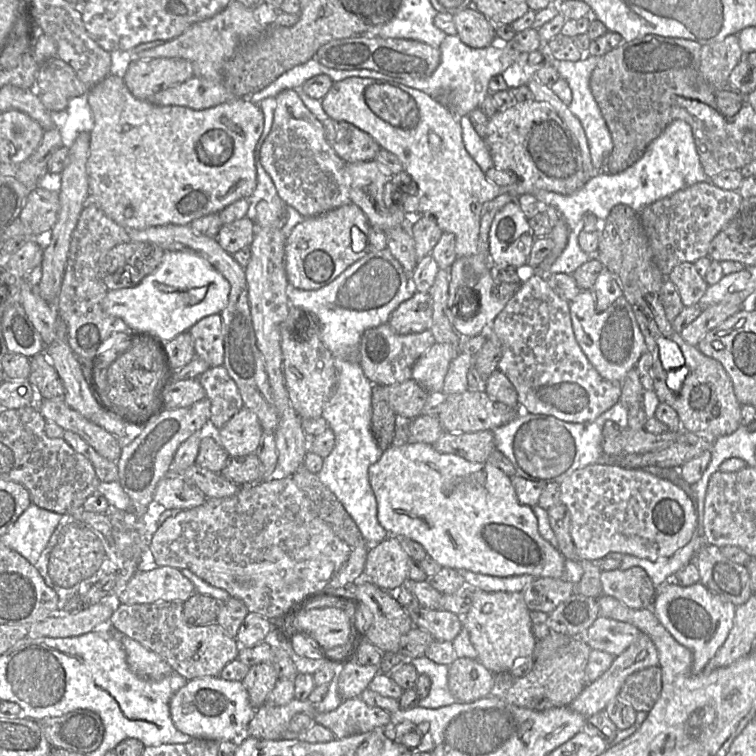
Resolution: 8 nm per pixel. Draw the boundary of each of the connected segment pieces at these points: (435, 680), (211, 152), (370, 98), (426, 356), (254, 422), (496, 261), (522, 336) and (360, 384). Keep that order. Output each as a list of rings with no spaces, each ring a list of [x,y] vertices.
[[[425,656],[414,658],[410,663],[418,674],[425,674],[431,680],[427,697],[419,701],[418,707],[437,709],[457,703],[448,686],[448,666],[437,664]]]
[[[109,74],[89,90],[90,105],[94,127],[90,132],[89,156],[86,164],[90,201],[96,203],[115,223],[126,230],[144,230],[150,227],[168,224],[190,225],[192,221],[212,213],[220,213],[225,207],[242,198],[252,197],[258,181],[255,165],[255,148],[264,127],[264,114],[260,106],[249,98],[232,98],[217,106],[194,110],[184,106],[159,106],[150,100],[135,98],[122,77]]]
[[[349,77],[333,82],[328,93],[321,99],[322,107],[329,118],[348,122],[370,135],[381,147],[396,155],[403,171],[416,183],[419,194],[419,212],[435,218],[443,232],[452,233],[456,239],[457,257],[473,255],[477,250],[482,210],[485,204],[502,194],[517,198],[533,194],[536,188],[519,180],[509,186],[491,183],[478,164],[465,149],[462,129],[456,117],[439,101],[428,94],[407,87],[394,80],[383,81],[372,78]]]
[[[435,343],[414,364],[412,379],[428,393],[442,391],[450,362],[461,352],[447,343]]]
[[[243,407],[215,434],[230,457],[239,457],[255,453],[264,430],[257,415]]]
[[[516,199],[507,203],[494,217],[489,233],[491,265],[527,265],[536,237]]]
[[[534,275],[531,278],[527,278],[525,282],[522,282],[519,290],[514,294],[513,297],[511,297],[506,306],[496,316],[487,332],[495,335],[502,344],[502,357],[498,363],[498,370],[505,374],[515,387],[518,394],[519,406],[523,409],[524,412],[549,415],[569,423],[587,423],[596,420],[598,416],[609,410],[620,401],[621,383],[604,379],[589,362],[576,341],[572,328],[569,302],[558,296],[551,289],[546,279],[541,275]]]
[[[388,248],[372,249],[334,281],[318,290],[298,289],[291,284],[286,287],[289,303],[316,318],[320,339],[331,352],[337,373],[335,388],[322,413],[334,432],[335,445],[324,458],[317,476],[354,519],[368,550],[385,540],[389,533],[378,522],[377,501],[368,476],[369,467],[380,459],[384,451],[371,431],[373,384],[358,362],[358,347],[366,330],[388,323],[392,312],[415,292],[410,276]]]

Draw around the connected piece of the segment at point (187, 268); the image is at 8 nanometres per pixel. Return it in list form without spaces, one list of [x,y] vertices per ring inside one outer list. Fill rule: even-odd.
[[[165,251],[157,269],[137,286],[109,290],[102,302],[104,311],[121,318],[133,331],[168,342],[201,319],[220,314],[227,306],[231,285],[206,259],[188,252]]]

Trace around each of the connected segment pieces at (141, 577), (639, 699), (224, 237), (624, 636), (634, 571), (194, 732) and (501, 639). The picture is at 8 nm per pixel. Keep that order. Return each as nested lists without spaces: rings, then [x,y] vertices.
[[[171,566],[140,568],[119,593],[121,604],[185,602],[196,593],[193,583]]]
[[[652,666],[628,676],[617,698],[631,705],[637,712],[648,713],[657,701],[661,688],[661,669]]]
[[[249,217],[223,224],[216,237],[220,246],[230,254],[249,247],[255,234],[255,222]]]
[[[599,616],[581,637],[592,650],[604,651],[616,657],[623,653],[639,634],[639,629],[629,623]]]
[[[637,566],[624,571],[601,571],[600,580],[603,594],[632,609],[651,608],[657,593],[646,571]]]
[[[203,676],[186,682],[171,698],[170,714],[175,727],[194,739],[222,740],[240,744],[239,738],[247,733],[248,724],[255,714],[246,688],[241,681],[228,681]]]
[[[474,589],[469,611],[462,617],[462,626],[469,633],[470,641],[477,651],[477,660],[494,674],[508,673],[519,662],[531,660],[537,639],[532,633],[530,610],[520,592],[485,592]]]

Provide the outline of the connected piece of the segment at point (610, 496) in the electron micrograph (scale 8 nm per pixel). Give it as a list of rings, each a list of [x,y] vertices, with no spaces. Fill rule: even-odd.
[[[595,463],[576,470],[571,475],[564,478],[560,482],[560,489],[561,504],[564,504],[570,512],[570,534],[573,543],[578,555],[586,560],[602,561],[608,554],[614,552],[649,560],[656,560],[660,557],[668,557],[688,544],[693,536],[694,531],[698,527],[698,514],[696,506],[690,496],[672,481],[650,474],[642,468],[624,468],[615,464]]]

